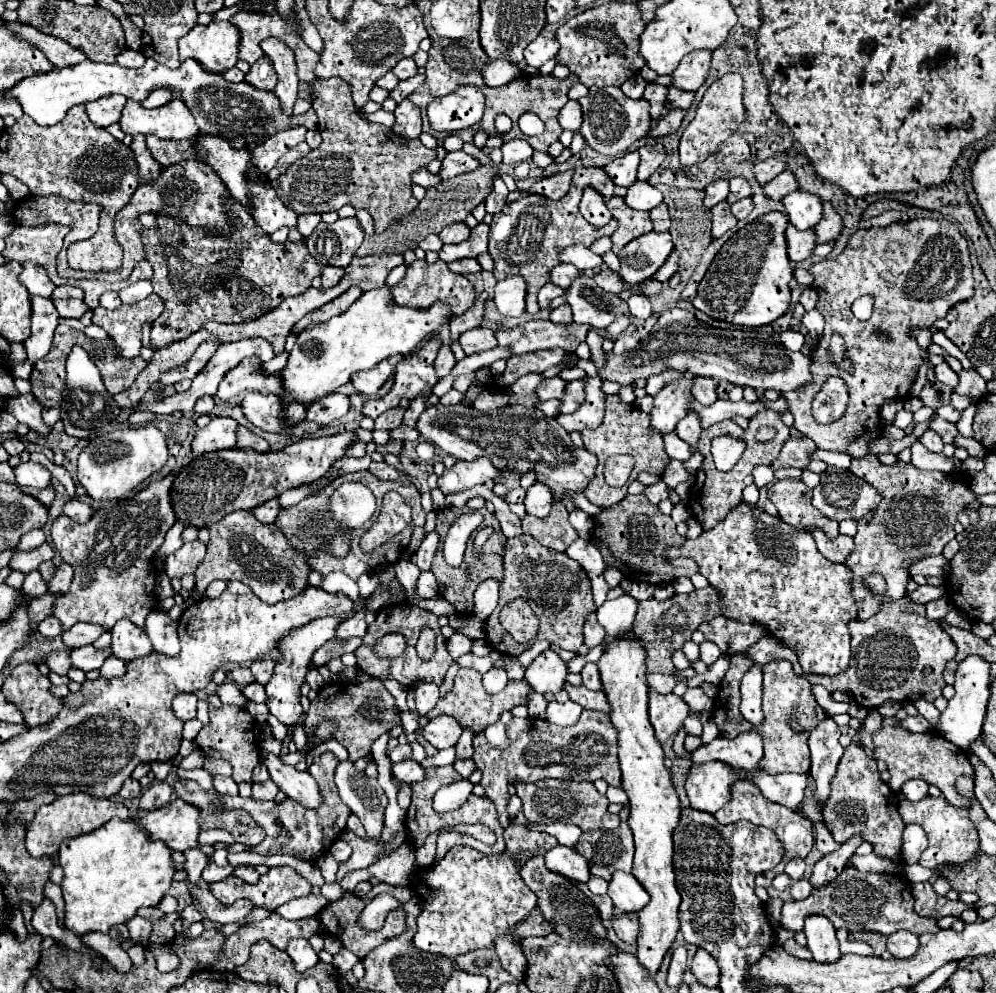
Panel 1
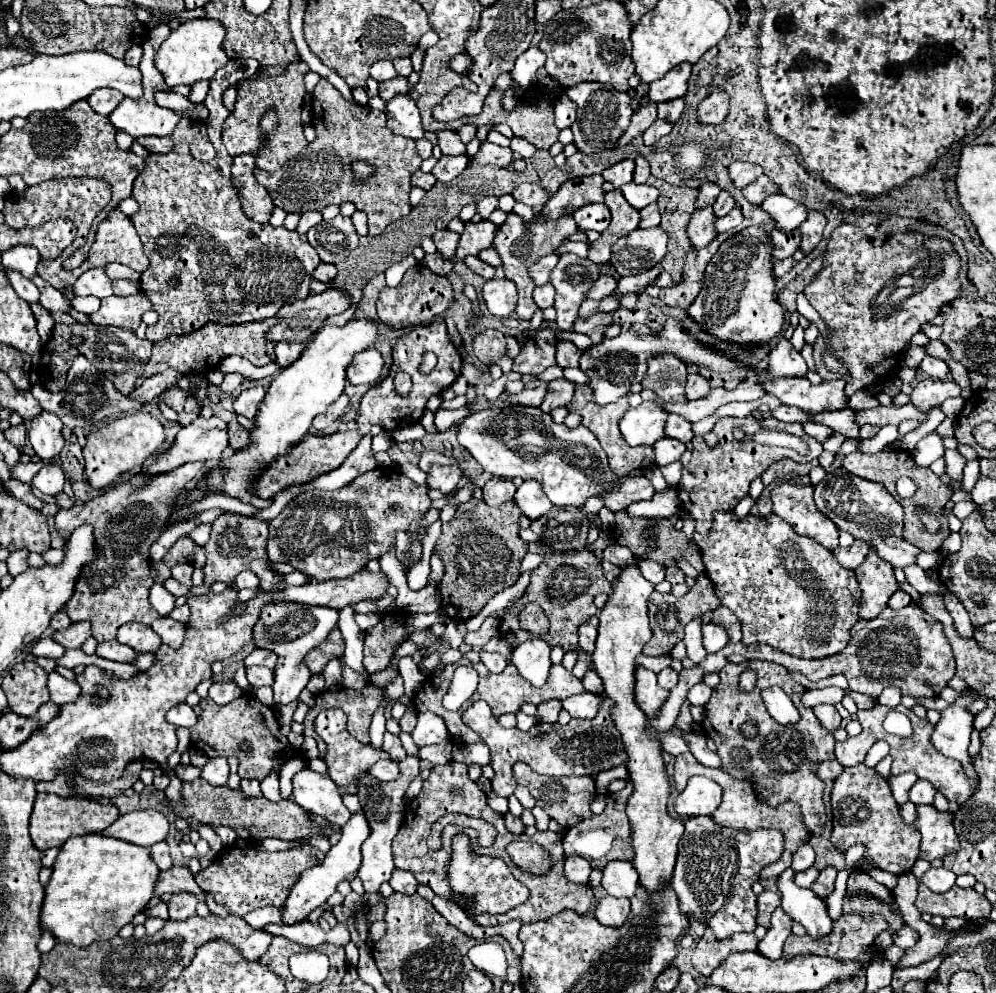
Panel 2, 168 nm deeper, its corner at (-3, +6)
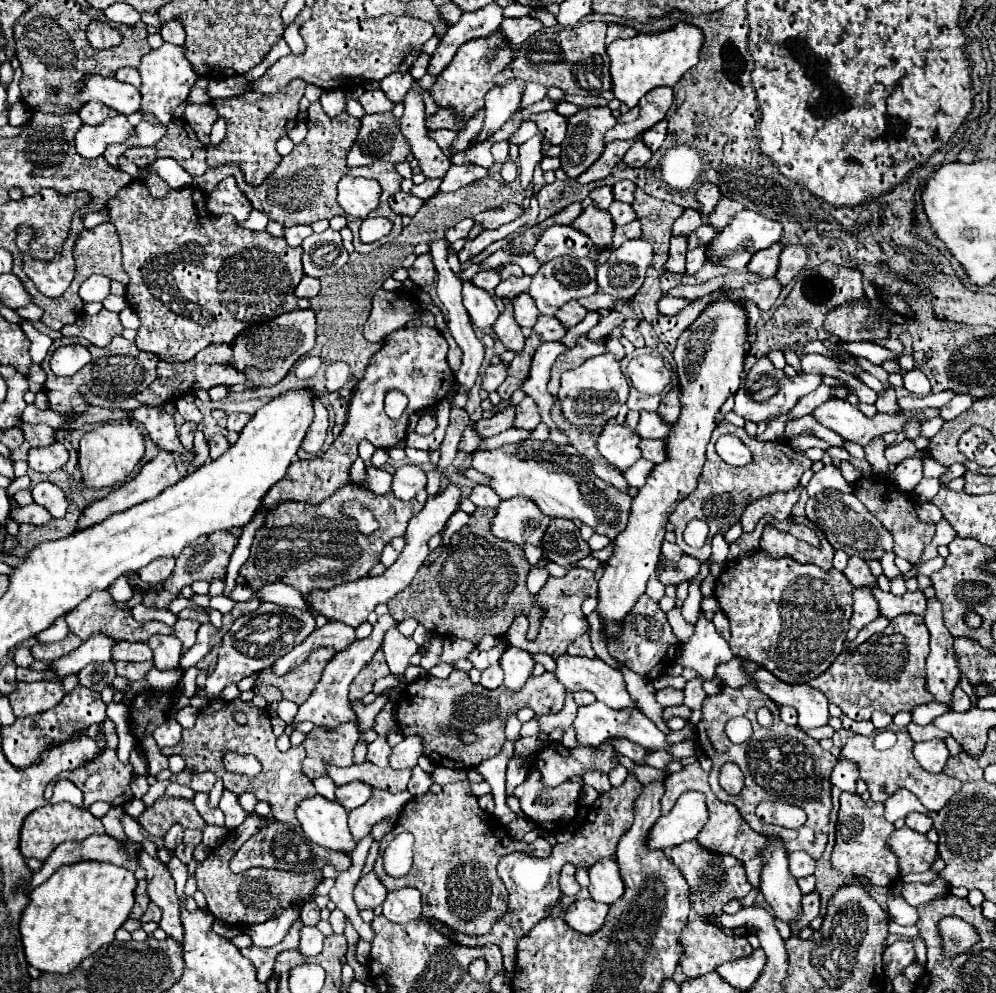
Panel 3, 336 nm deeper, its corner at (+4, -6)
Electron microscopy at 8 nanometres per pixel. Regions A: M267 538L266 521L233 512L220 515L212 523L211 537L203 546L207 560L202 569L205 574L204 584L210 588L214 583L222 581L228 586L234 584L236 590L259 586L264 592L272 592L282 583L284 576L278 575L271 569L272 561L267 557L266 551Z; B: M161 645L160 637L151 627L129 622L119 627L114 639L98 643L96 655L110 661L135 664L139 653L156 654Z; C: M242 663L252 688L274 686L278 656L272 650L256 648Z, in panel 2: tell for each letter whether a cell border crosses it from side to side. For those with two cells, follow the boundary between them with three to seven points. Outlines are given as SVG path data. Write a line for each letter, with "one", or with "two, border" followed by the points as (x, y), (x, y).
A: two, border (234, 583), (233, 580), (241, 572), (250, 570), (259, 579), (259, 585)
B: two, border (115, 637), (123, 644), (127, 644), (137, 654)
C: two, border (246, 668), (262, 665), (273, 670)

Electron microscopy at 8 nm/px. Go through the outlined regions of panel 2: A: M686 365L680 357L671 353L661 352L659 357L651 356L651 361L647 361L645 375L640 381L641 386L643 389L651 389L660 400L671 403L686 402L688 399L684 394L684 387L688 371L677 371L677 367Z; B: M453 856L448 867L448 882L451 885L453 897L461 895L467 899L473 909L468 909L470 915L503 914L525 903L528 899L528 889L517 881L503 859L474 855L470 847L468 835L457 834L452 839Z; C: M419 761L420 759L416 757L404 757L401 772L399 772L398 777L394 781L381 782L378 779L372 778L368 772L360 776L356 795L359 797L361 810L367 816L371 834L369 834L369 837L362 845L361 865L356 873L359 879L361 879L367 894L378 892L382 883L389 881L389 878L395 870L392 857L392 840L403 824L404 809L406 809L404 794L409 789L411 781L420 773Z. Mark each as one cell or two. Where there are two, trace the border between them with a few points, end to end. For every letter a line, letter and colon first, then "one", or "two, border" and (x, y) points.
A: one
B: one
C: one

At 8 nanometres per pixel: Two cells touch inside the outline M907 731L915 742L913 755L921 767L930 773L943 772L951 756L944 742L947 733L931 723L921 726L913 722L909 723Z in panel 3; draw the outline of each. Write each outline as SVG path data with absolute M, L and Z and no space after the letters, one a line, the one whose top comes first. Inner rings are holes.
M909 723L907 726L908 734L912 736L914 742L927 741L933 739L933 737L946 738L948 735L944 730L936 728L931 723L925 726L918 725L916 723Z
M941 737L915 742L913 755L926 772L941 773L950 758L946 743Z

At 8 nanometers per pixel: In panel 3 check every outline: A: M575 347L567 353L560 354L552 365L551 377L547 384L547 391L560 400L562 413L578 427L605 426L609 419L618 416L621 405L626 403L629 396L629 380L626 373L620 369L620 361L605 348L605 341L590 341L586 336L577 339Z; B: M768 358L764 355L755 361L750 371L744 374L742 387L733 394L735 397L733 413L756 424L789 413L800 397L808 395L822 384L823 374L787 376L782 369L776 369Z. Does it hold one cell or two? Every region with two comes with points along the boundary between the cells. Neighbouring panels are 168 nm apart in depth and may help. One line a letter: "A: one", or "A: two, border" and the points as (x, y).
A: two, border (607, 352), (592, 356), (579, 365), (568, 369), (560, 377), (557, 395)
B: one

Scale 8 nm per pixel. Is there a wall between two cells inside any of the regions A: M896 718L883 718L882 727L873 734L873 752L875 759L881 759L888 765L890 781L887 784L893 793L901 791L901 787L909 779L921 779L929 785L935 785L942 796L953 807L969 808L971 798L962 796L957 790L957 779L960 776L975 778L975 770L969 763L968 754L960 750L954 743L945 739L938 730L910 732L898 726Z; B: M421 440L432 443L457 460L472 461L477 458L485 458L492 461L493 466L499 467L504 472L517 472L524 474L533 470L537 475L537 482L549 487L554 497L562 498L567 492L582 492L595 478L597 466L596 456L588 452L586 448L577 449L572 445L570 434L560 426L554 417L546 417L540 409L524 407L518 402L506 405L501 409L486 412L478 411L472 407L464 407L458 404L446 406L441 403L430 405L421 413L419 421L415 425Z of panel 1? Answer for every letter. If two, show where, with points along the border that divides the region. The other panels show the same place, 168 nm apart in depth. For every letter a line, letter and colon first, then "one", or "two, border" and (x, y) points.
A: one
B: one

